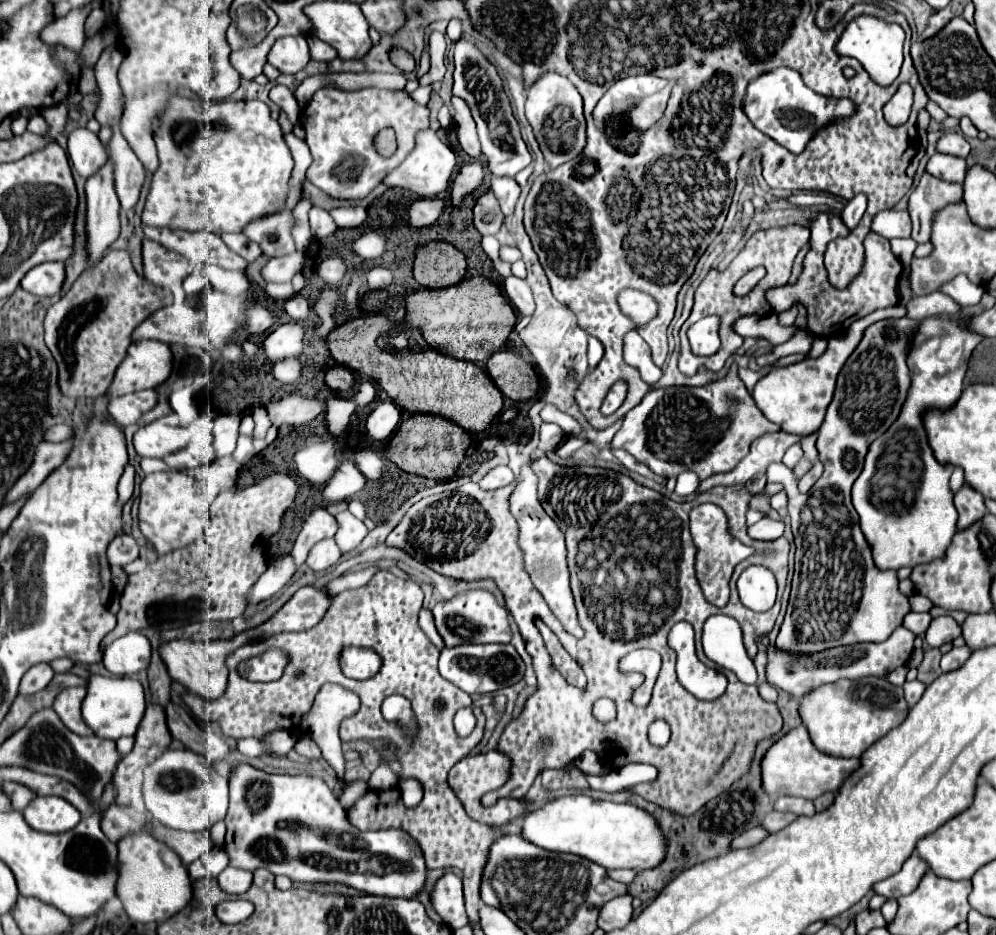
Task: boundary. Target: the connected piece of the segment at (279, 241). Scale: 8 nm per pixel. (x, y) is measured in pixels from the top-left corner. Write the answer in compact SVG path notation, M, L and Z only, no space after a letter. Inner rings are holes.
M288 209L278 211L278 215L266 215L264 219L254 219L244 227L244 235L258 243L264 255L278 257L278 255L288 255L294 251L294 239L292 239L292 229L294 217Z

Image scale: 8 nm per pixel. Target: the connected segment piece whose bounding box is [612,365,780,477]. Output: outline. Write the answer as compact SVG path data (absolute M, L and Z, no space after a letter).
M732 365L732 371L728 371L724 379L718 379L716 383L708 383L704 387L666 387L648 391L646 397L638 403L638 407L626 413L622 429L616 433L612 441L612 449L626 449L640 463L648 465L654 473L662 477L678 475L686 469L698 473L698 477L730 473L748 455L754 439L766 433L780 431L780 427L770 423L756 407L746 385L738 379L736 369L738 367Z

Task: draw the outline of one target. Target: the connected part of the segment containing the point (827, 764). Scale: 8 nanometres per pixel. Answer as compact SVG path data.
M798 725L790 729L786 735L782 735L778 741L774 741L768 751L762 757L760 773L762 773L762 787L764 793L780 797L780 795L792 795L792 797L804 797L804 799L816 799L822 793L836 793L844 779L860 767L858 759L842 759L832 757L826 753L820 753L814 743L810 741L810 735L804 725Z

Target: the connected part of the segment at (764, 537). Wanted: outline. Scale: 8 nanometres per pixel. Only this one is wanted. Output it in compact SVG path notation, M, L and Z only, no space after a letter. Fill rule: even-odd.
M748 527L748 535L758 541L774 541L784 535L784 527Z

